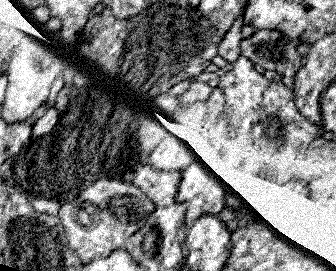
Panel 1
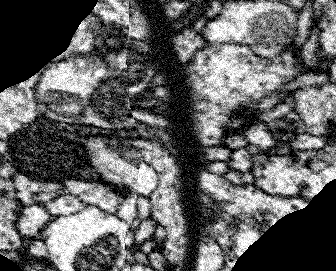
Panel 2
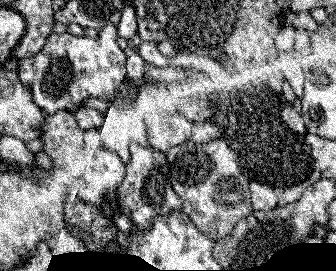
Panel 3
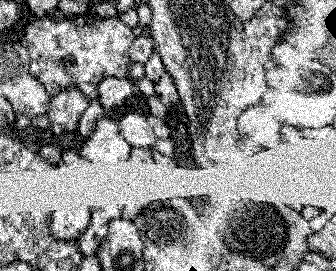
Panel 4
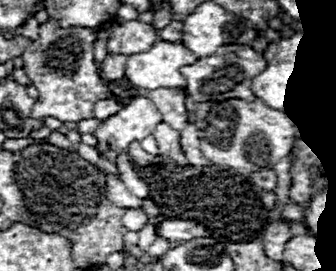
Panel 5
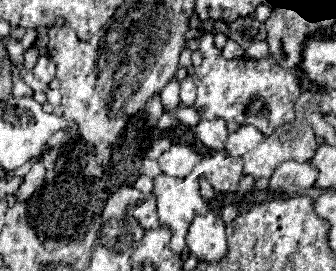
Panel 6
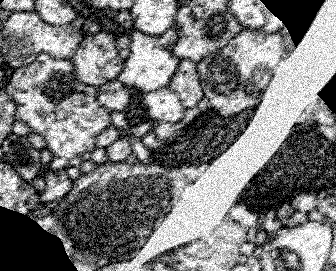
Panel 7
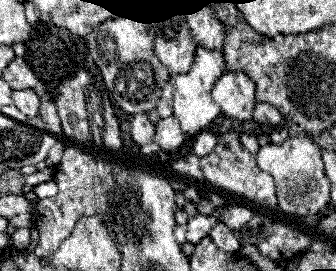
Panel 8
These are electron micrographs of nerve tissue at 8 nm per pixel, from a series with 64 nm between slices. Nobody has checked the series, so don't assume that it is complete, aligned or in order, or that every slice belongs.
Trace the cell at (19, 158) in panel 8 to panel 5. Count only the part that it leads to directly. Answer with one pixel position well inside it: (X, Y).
(202, 265)

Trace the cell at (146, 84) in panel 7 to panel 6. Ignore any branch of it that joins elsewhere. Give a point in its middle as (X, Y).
(177, 205)

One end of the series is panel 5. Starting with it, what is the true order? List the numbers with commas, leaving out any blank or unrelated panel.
5, 3, 1, 7, 6, 4, 2, 8

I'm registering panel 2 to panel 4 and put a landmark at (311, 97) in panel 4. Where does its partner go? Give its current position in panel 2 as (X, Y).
(86, 247)

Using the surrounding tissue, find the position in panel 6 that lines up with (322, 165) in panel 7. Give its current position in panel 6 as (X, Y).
(43, 210)

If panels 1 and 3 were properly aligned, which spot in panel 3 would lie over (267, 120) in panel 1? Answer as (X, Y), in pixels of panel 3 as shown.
(68, 77)

